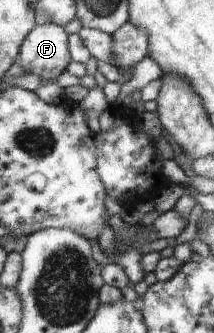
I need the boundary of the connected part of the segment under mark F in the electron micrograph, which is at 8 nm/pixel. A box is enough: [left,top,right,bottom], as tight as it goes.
[19,24,72,82]

